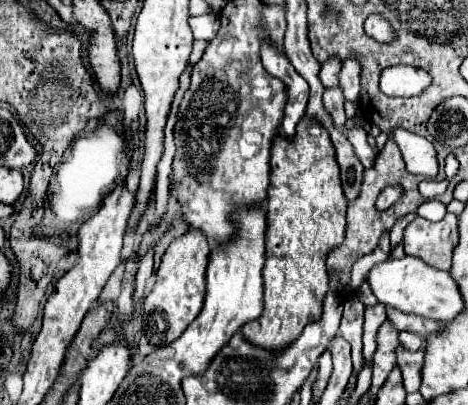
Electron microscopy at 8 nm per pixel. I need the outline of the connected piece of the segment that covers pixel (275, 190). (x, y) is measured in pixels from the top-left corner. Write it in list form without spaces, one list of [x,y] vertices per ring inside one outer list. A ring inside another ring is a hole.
[[[303,115],[297,123],[293,139],[277,135],[271,145],[271,183],[267,191],[267,237],[265,237],[265,295],[263,295],[263,313],[259,319],[245,323],[243,335],[247,341],[265,347],[265,349],[283,349],[287,347],[303,327],[319,319],[323,311],[323,297],[329,289],[325,259],[327,251],[343,243],[345,237],[345,213],[347,199],[339,181],[339,165],[335,159],[333,143],[317,119]]]

